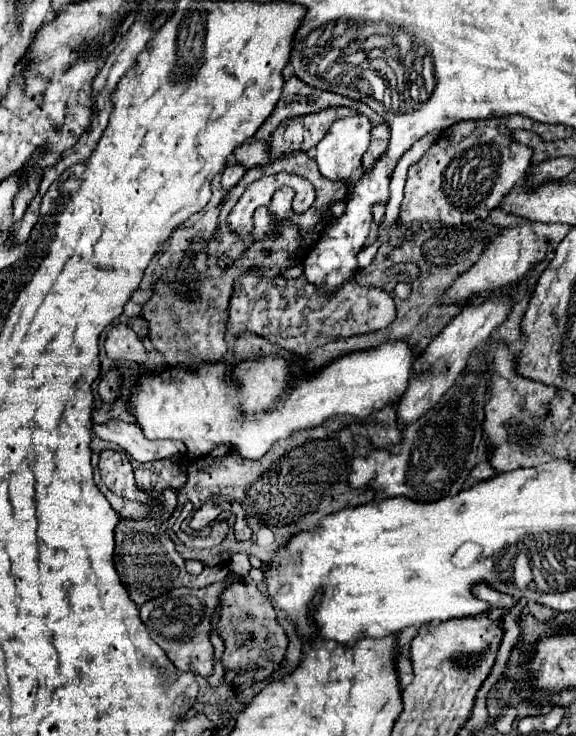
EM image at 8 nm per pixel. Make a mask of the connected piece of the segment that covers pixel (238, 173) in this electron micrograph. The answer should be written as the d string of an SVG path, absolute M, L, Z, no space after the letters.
M233 162L231 166L227 166L227 168L225 168L221 182L223 182L223 186L229 190L229 188L233 188L233 186L241 180L241 176L243 176L243 174L245 174L245 166L243 166L243 164Z

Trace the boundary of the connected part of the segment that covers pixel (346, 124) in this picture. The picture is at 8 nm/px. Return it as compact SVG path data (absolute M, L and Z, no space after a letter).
M363 114L337 120L327 132L327 136L315 146L315 162L319 166L319 172L333 182L335 180L349 182L353 172L361 168L361 158L369 146L369 132L371 132L371 122Z

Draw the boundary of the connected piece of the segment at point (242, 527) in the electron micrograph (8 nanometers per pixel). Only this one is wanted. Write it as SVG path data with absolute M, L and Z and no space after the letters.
M231 502L231 504L227 504L227 510L235 512L235 516L237 516L237 520L235 520L235 536L237 536L237 538L251 538L253 532L251 532L251 528L249 528L247 520L245 520L243 508L241 508L239 504Z

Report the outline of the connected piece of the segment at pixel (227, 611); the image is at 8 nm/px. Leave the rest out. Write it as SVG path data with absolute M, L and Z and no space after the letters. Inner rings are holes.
M235 582L227 588L221 596L223 608L221 608L221 620L219 620L219 634L225 640L225 652L223 652L223 668L225 668L225 680L235 690L241 690L245 682L261 682L267 674L271 674L277 664L281 662L285 650L287 650L287 636L285 630L279 626L275 608L271 600L259 592L259 588L251 582ZM273 654L275 662L267 662L265 656ZM249 662L259 662L263 666L261 672L245 672L239 674Z

